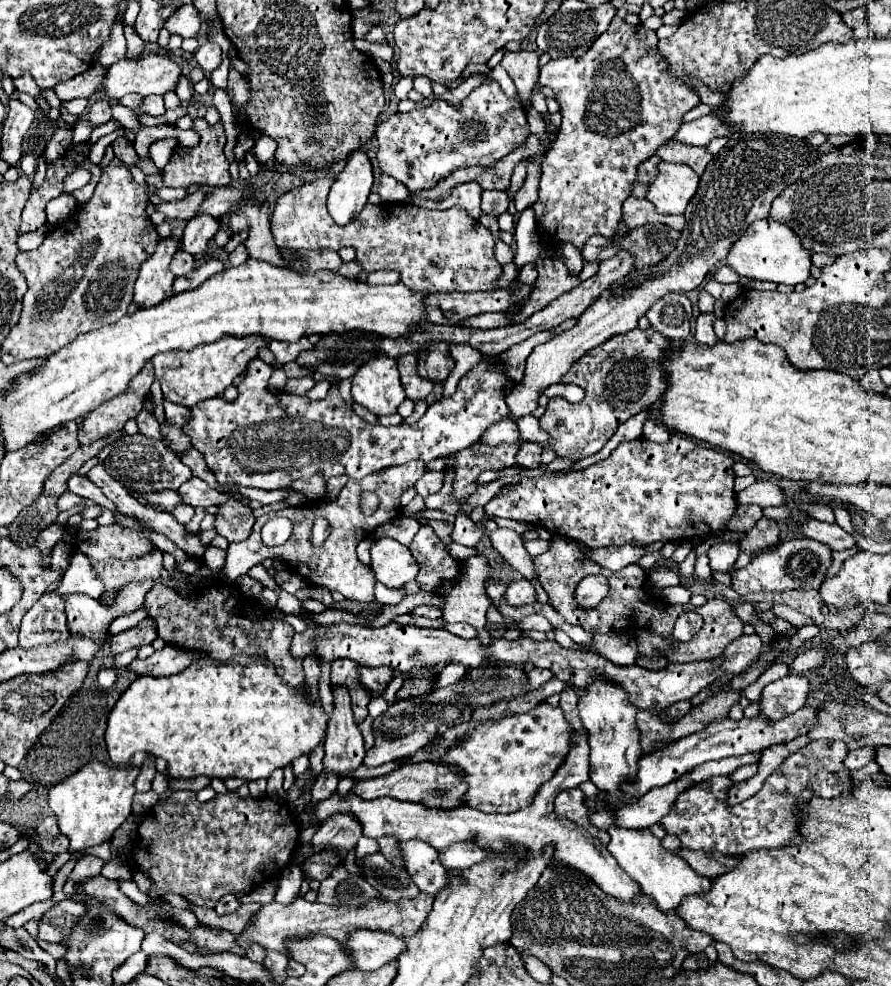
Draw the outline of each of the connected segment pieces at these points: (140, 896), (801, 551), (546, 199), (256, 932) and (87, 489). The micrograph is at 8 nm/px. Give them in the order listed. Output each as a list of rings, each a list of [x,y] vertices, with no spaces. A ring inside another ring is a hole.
[[[118,880],[118,883],[120,891],[139,905],[145,905],[149,902],[158,905],[163,901],[162,898],[152,898],[148,894],[141,892],[134,880]]]
[[[790,539],[782,541],[768,553],[756,555],[746,567],[732,573],[732,589],[738,595],[754,593],[754,591],[818,591],[822,581],[826,579],[826,571],[832,565],[832,549],[814,539]]]
[[[614,17],[610,27],[580,59],[552,59],[540,67],[540,83],[556,91],[556,101],[562,107],[562,139],[542,159],[540,193],[534,203],[538,235],[548,237],[542,241],[550,247],[556,243],[572,243],[582,251],[592,235],[602,235],[608,241],[614,239],[622,219],[620,207],[630,197],[632,183],[636,181],[636,167],[674,137],[684,123],[684,113],[700,103],[694,91],[670,75],[666,61],[656,51],[656,43],[658,37],[654,31],[648,31],[644,25],[626,25],[620,17]]]
[[[420,893],[416,899],[402,901],[402,911],[398,911],[398,901],[384,901],[384,903],[366,903],[366,907],[328,907],[324,903],[308,903],[304,897],[298,897],[292,905],[284,907],[280,903],[268,903],[264,905],[256,917],[252,917],[246,925],[246,929],[240,933],[240,937],[234,937],[230,931],[222,931],[222,935],[214,935],[208,927],[196,927],[190,933],[194,935],[194,943],[198,943],[202,949],[210,949],[214,953],[228,951],[232,943],[238,943],[240,947],[250,947],[252,943],[258,943],[264,949],[276,949],[280,953],[286,953],[286,939],[290,937],[310,937],[310,935],[326,935],[342,943],[350,931],[358,929],[370,929],[370,931],[386,931],[396,937],[410,937],[418,927],[422,927],[434,897]]]
[[[72,475],[68,487],[70,487],[72,493],[76,493],[76,495],[80,495],[80,497],[86,497],[86,499],[92,499],[92,501],[94,501],[96,505],[100,505],[100,507],[106,507],[106,509],[110,509],[112,513],[120,513],[120,509],[118,509],[118,507],[100,491],[100,487],[96,487],[90,479],[84,479],[84,477],[80,477],[80,475]]]

